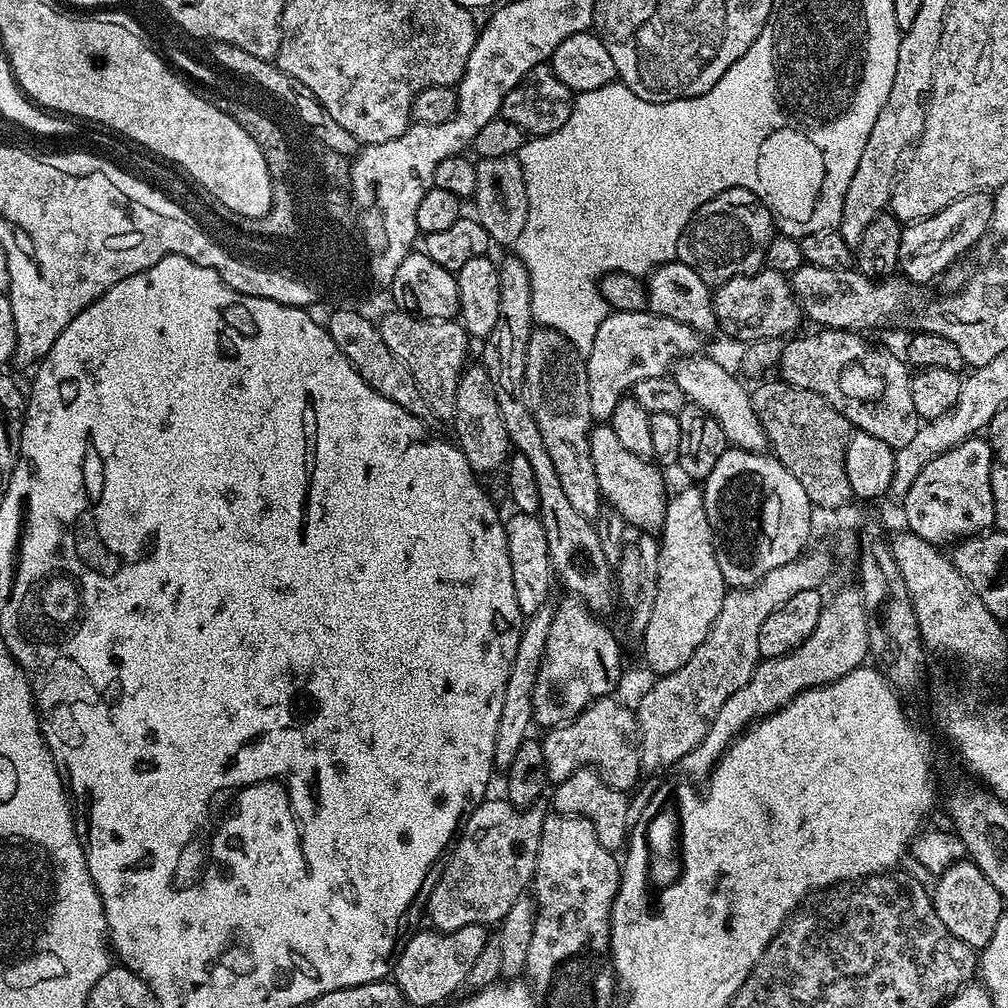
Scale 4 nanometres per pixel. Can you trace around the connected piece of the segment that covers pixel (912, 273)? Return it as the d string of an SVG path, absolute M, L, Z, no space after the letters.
M987 191L971 192L938 210L938 214L916 220L902 227L902 242L898 246L898 268L905 281L928 284L940 276L963 252L968 252L980 239L989 235L994 214L994 202Z

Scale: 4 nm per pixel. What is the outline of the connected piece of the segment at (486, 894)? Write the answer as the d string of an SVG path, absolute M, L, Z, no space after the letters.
M485 798L460 829L460 835L452 845L452 851L448 854L442 874L434 890L428 895L426 916L427 919L432 919L431 927L439 933L457 932L462 930L462 926L471 924L499 925L514 902L529 891L536 873L536 859L546 815L545 809L540 809L540 806L515 808L506 798L492 799Z

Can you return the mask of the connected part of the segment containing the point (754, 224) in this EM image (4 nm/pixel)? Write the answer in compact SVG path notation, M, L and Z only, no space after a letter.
M731 188L699 207L679 236L676 257L690 266L711 288L719 287L730 278L749 276L765 267L766 246L774 235L772 211L745 188Z

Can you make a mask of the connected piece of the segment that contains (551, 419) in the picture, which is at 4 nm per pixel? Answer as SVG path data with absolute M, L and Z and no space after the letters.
M533 327L530 342L524 351L526 374L524 375L523 397L528 401L530 414L534 414L534 422L538 422L538 430L542 430L542 442L546 442L546 454L550 454L550 462L554 462L554 470L558 472L558 482L562 482L562 490L578 510L590 521L595 521L602 511L602 497L598 486L598 474L594 474L594 462L590 458L590 442L588 434L594 427L590 414L589 387L587 386L587 366L581 353L558 330Z

